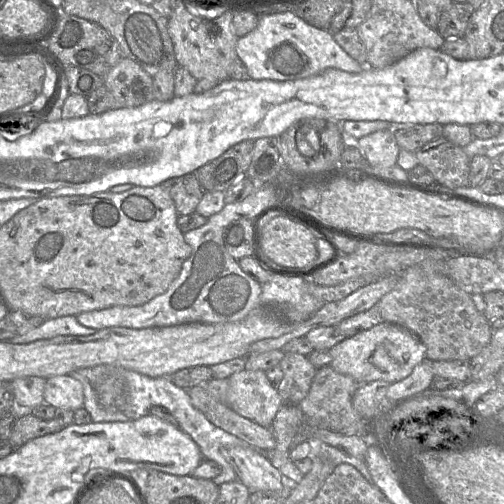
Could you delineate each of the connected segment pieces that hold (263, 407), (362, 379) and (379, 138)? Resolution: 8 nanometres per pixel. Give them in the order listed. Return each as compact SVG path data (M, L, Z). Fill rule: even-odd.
M243 369L227 379L229 407L261 426L271 428L283 400L265 371Z
M387 321L347 337L329 350L331 367L359 384L384 380L397 382L406 378L426 358L426 347L411 330Z
M379 130L357 140L366 162L375 167L391 167L397 164L400 151L394 132Z

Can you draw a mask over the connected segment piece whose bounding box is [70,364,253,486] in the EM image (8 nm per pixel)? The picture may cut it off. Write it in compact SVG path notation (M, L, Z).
M106 364L79 369L70 375L83 385L83 408L90 413L92 422L129 421L149 414L152 406L163 406L174 416L177 425L197 443L204 459L212 460L220 466L220 474L212 481L219 486L224 482L237 480L235 470L225 458L225 450L235 446L253 446L209 421L200 410L193 406L187 390L174 385L168 377L149 377Z

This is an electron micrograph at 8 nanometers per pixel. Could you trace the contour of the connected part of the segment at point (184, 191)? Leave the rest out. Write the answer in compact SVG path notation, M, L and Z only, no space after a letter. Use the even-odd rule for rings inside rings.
M196 173L170 178L161 185L169 192L179 215L188 215L196 211L204 194Z

